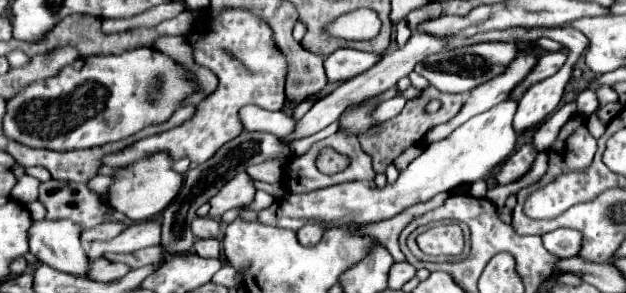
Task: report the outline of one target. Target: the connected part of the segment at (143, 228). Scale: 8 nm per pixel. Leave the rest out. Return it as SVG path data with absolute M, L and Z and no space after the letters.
M150 220L150 222L140 222L140 224L132 224L126 232L122 232L120 236L108 240L108 242L92 242L88 248L88 258L96 260L96 258L104 258L104 254L108 252L120 252L120 254L130 254L148 246L156 246L160 244L160 222L158 220Z

